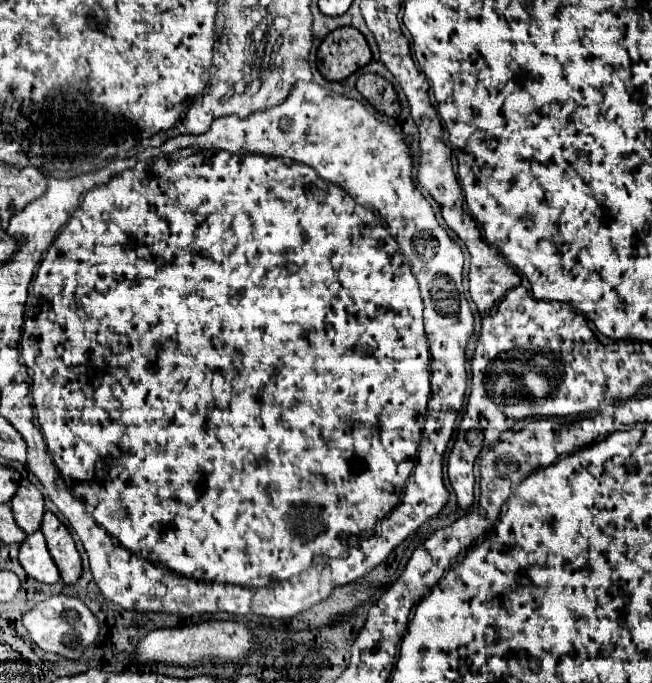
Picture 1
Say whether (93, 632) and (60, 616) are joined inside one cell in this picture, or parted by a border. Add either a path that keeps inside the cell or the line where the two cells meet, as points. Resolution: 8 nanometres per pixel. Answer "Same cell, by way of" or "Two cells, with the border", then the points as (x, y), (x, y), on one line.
Same cell, by way of (90, 632)

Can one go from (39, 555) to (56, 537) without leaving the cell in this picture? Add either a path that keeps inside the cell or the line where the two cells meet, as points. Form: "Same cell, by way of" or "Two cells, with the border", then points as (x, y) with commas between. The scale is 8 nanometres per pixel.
Two cells, with the border (40, 529), (45, 535), (47, 548), (59, 569), (60, 582)

